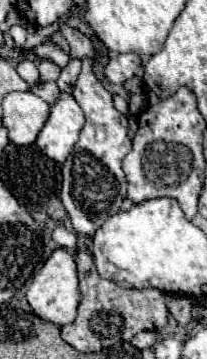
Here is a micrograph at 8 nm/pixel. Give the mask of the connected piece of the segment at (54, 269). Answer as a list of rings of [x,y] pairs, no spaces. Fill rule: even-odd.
[[[56,248],[50,258],[42,264],[42,268],[38,268],[28,284],[26,284],[26,300],[30,304],[30,308],[34,310],[34,314],[40,320],[52,322],[56,326],[64,326],[70,324],[76,318],[76,306],[80,302],[80,294],[78,294],[78,276],[76,276],[76,264],[74,264],[74,256],[70,256],[68,250],[64,248]]]

